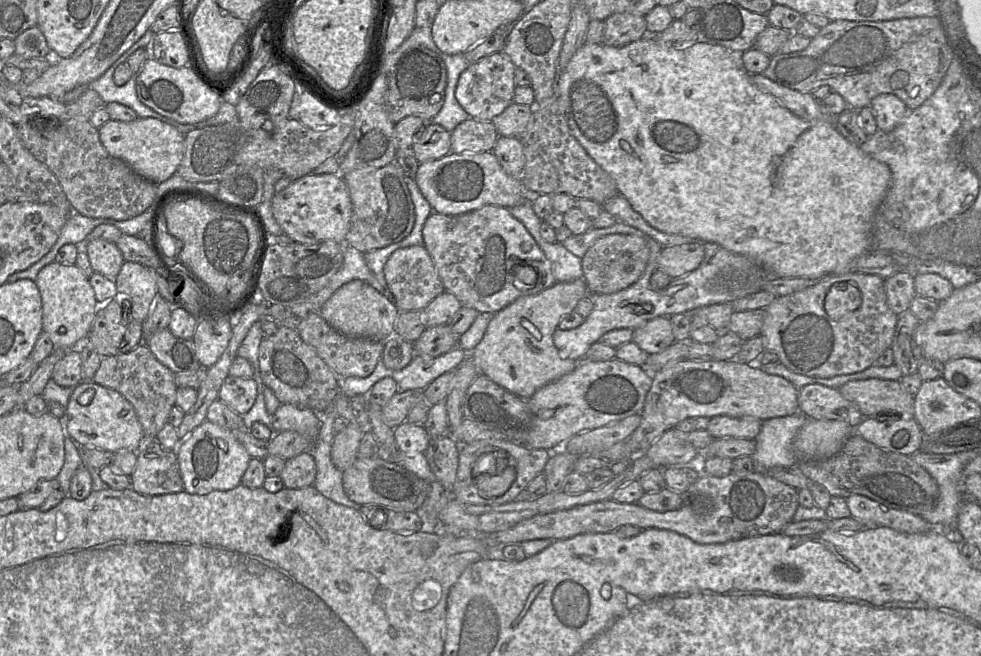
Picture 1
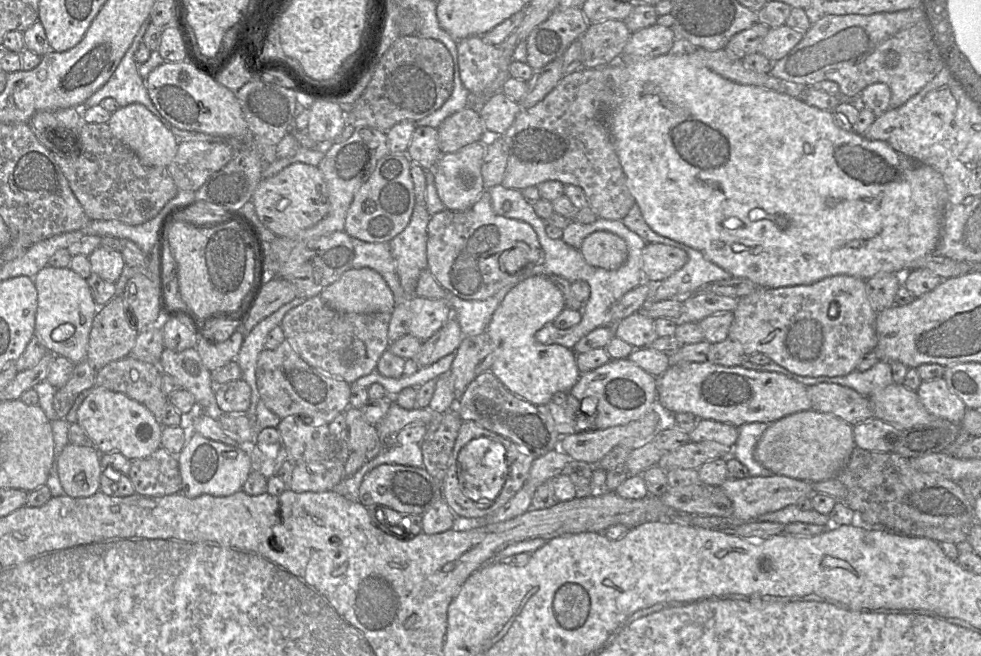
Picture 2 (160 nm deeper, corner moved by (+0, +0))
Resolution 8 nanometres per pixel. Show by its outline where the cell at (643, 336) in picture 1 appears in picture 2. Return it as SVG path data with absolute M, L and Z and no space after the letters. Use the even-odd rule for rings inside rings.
M634 313L614 326L614 337L623 340L634 349L648 347L658 336L654 328L654 320Z

